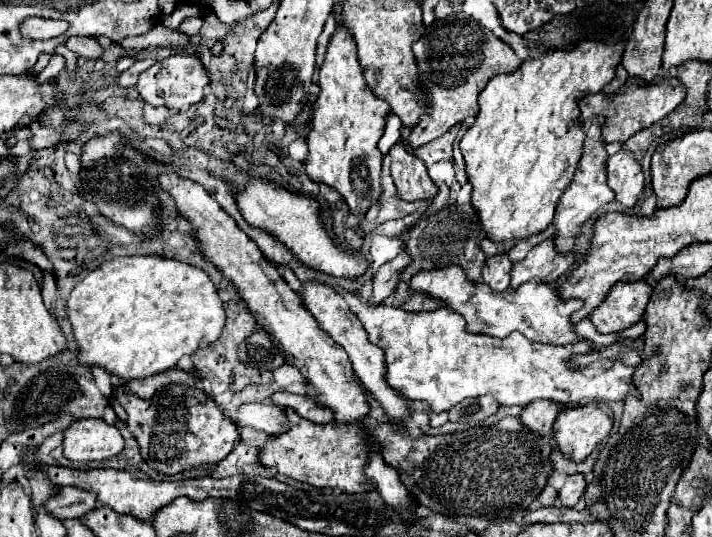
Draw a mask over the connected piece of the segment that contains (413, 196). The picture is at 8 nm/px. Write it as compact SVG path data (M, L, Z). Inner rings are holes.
M397 142L391 150L391 176L397 186L399 198L413 200L433 200L437 196L437 186L427 174L427 168L417 156L409 154L401 142Z

